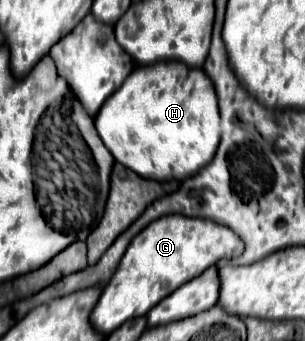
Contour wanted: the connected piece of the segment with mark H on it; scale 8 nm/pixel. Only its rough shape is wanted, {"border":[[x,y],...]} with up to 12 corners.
{"border":[[140,66],[94,118],[116,162],[194,176],[220,144],[202,68]]}

